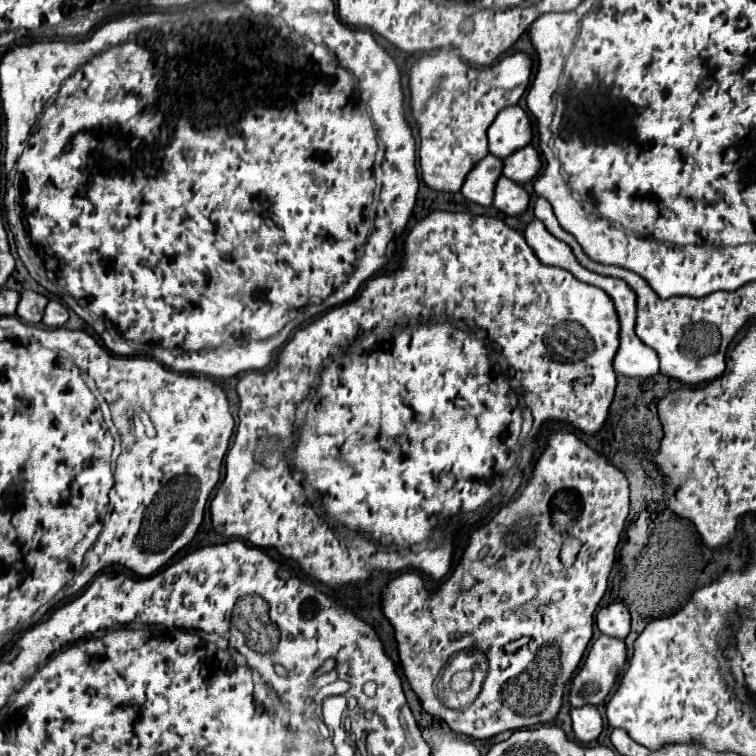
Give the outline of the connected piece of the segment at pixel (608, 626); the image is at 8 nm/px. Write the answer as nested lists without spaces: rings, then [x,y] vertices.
[[[610,603],[610,605],[602,607],[596,615],[596,625],[598,625],[600,633],[604,633],[604,635],[626,639],[626,635],[630,633],[628,607],[622,603]]]

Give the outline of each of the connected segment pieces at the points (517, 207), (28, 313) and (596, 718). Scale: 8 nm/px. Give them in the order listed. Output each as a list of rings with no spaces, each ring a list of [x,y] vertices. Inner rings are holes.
[[[508,177],[498,179],[496,195],[494,195],[496,209],[514,217],[514,215],[522,215],[528,209],[528,201],[530,201],[530,197],[522,185],[510,181]]]
[[[22,291],[16,315],[28,323],[40,323],[46,305],[48,305],[46,295],[40,295],[36,291]]]
[[[584,705],[580,709],[570,709],[570,719],[572,719],[574,737],[580,743],[596,741],[598,735],[602,733],[602,727],[604,727],[602,717],[600,717],[598,709],[592,705]]]

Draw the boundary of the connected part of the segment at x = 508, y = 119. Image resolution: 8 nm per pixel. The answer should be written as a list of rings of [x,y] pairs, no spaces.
[[[506,107],[498,113],[488,129],[490,153],[506,159],[512,151],[518,151],[532,143],[532,123],[530,117],[518,107]]]

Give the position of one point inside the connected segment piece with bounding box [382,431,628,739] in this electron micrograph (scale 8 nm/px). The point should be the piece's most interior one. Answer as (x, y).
(520, 590)

